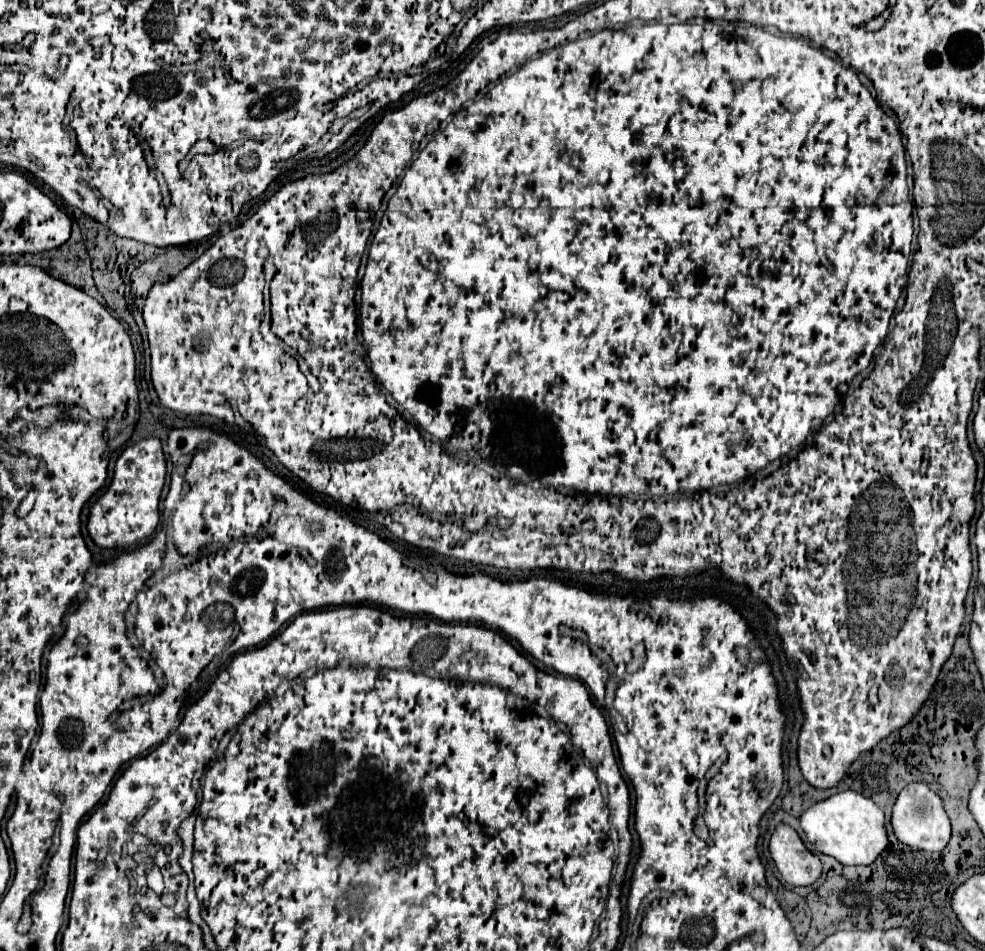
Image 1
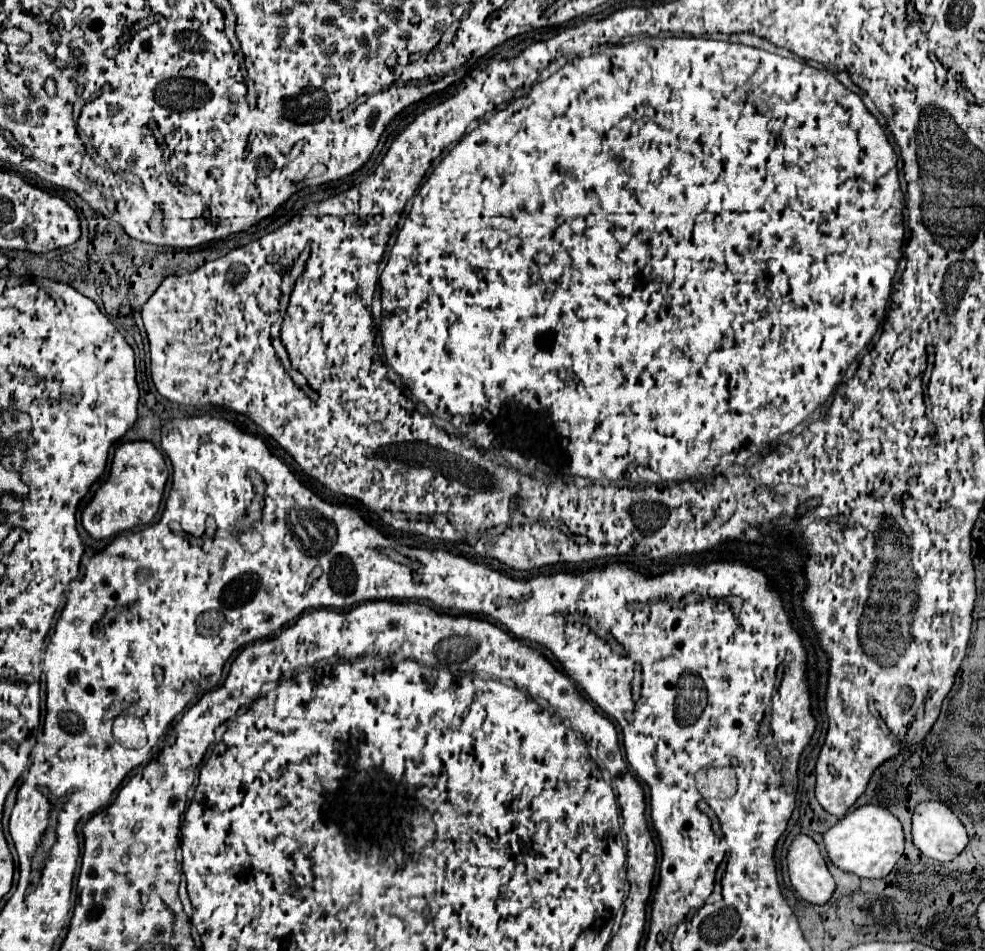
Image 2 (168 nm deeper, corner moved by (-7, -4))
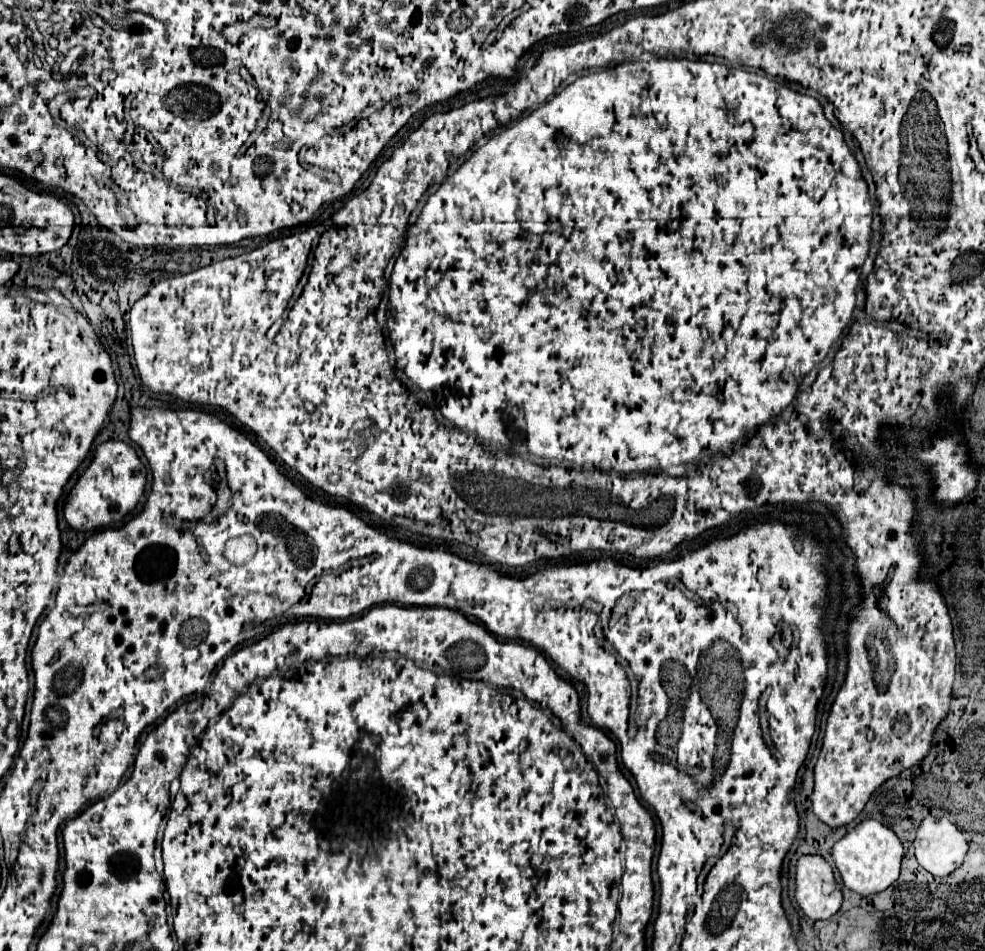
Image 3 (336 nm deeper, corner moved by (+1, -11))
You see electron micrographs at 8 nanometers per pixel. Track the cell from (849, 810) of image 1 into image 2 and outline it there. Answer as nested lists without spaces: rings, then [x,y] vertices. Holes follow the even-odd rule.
[[[860,806],[848,812],[824,834],[824,844],[830,860],[844,872],[860,878],[884,878],[892,872],[900,856],[904,854],[904,832],[902,824],[894,814],[880,806]]]

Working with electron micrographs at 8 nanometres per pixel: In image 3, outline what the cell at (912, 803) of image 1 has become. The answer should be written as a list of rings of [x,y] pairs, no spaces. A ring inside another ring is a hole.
[[[926,817],[914,839],[918,863],[932,875],[946,877],[958,869],[968,851],[966,837],[948,819]]]

